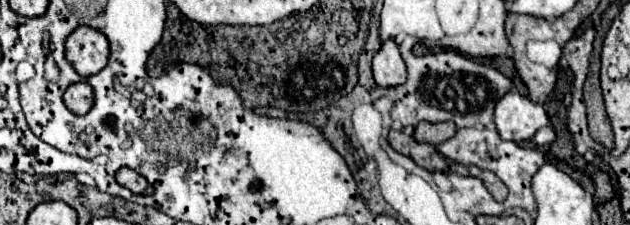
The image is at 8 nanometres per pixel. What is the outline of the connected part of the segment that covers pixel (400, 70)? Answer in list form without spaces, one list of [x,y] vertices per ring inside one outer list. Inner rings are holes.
[[[394,39],[382,43],[382,49],[372,61],[372,73],[380,87],[396,87],[406,81],[406,65],[400,57],[400,49]]]

